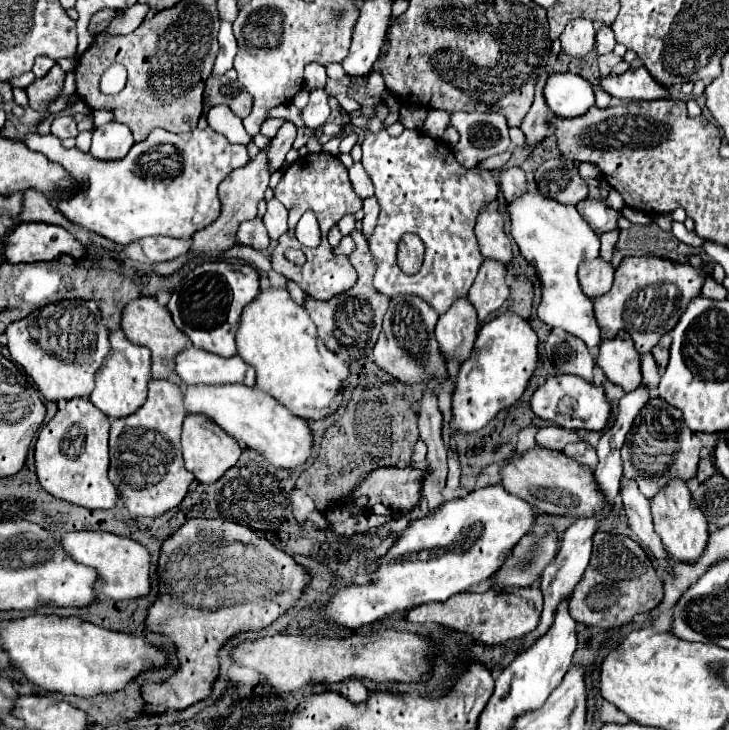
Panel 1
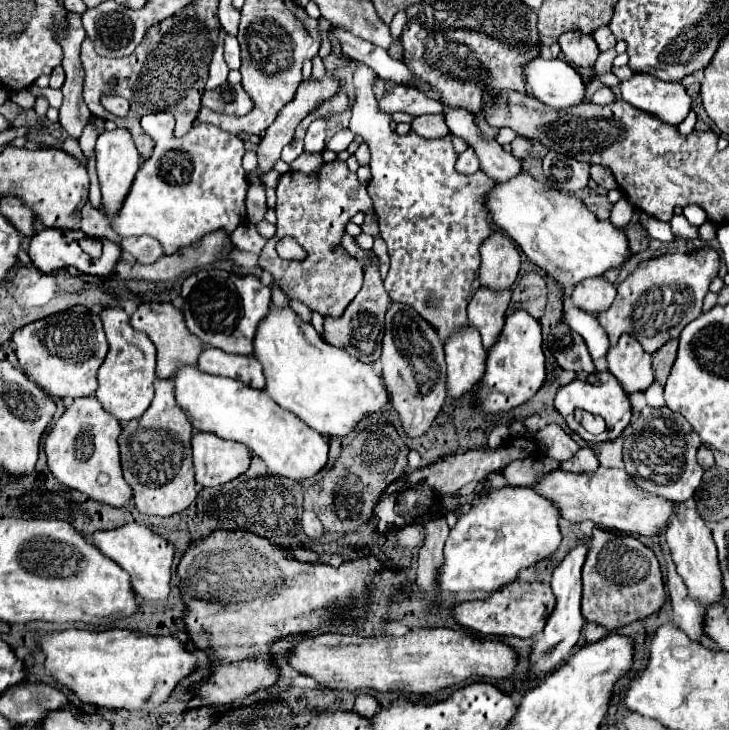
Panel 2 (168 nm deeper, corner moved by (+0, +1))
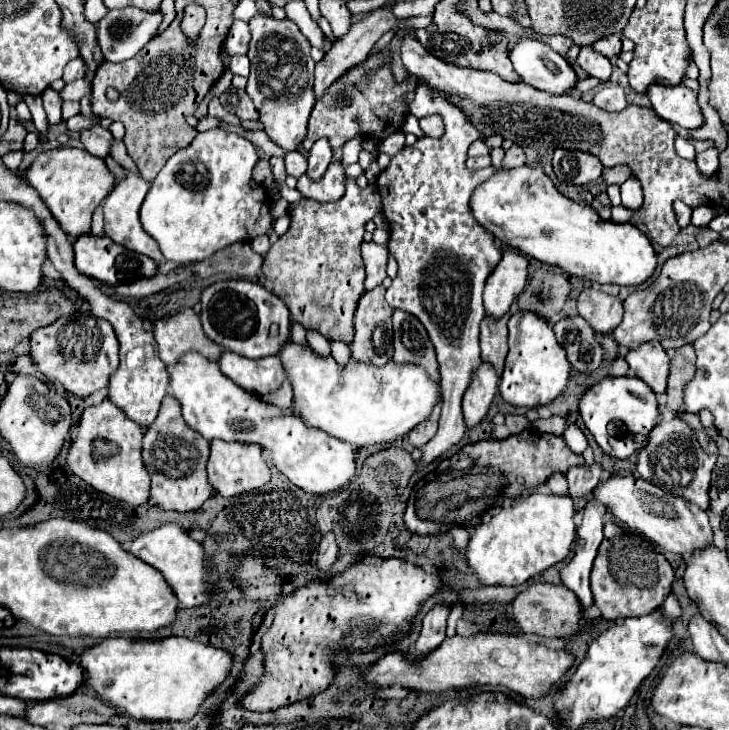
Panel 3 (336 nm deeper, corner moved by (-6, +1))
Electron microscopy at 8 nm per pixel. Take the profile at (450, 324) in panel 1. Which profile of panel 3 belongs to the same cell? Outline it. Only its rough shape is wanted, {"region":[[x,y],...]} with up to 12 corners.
{"region":[[483,362],[463,396],[467,428],[475,428],[497,394],[497,374]]}

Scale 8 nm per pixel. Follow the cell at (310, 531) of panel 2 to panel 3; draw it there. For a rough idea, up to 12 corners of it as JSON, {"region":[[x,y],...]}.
{"region":[[333,534],[321,538],[317,566],[327,570],[335,564],[339,548]]}

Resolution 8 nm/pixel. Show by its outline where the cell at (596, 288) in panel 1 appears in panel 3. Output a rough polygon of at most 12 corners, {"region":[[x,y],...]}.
{"region":[[585,288],[577,310],[599,334],[611,334],[623,318],[621,300]]}

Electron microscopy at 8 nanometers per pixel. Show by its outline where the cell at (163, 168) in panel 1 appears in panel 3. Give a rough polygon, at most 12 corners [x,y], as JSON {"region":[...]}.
{"region":[[221,128],[167,160],[141,224],[199,262],[273,228],[249,140]]}

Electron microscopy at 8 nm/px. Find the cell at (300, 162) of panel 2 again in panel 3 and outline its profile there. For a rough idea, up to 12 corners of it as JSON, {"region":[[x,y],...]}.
{"region":[[331,162],[319,182],[305,174],[297,190],[317,202],[345,194],[345,170]]}

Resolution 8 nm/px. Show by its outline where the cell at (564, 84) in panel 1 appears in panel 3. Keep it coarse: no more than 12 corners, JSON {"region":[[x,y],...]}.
{"region":[[517,40],[519,78],[565,94],[577,82],[567,60],[541,40]]}

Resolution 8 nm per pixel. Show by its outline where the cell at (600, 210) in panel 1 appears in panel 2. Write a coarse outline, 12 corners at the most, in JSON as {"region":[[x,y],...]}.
{"region":[[591,194],[583,204],[599,218],[609,220],[611,202],[607,196]]}

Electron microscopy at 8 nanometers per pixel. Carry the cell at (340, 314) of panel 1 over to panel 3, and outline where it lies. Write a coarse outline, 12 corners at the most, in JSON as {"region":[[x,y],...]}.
{"region":[[385,288],[365,292],[355,312],[353,360],[393,358],[393,308]]}

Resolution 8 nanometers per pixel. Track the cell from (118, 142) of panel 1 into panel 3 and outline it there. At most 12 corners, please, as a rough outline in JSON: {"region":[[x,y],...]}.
{"region":[[127,172],[103,202],[105,236],[161,262],[141,228],[149,182]]}

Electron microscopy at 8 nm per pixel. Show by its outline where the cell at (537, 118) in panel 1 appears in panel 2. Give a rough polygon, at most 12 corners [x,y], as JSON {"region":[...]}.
{"region":[[517,136],[511,142],[511,154],[519,160],[527,158],[533,142]]}

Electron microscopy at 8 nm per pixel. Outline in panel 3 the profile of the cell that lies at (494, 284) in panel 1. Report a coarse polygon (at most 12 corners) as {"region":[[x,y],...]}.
{"region":[[483,318],[481,360],[497,376],[507,356],[507,320]]}

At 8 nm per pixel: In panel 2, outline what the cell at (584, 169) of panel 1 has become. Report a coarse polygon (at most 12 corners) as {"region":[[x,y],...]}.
{"region":[[591,164],[591,180],[611,190],[617,186],[609,168]]}

